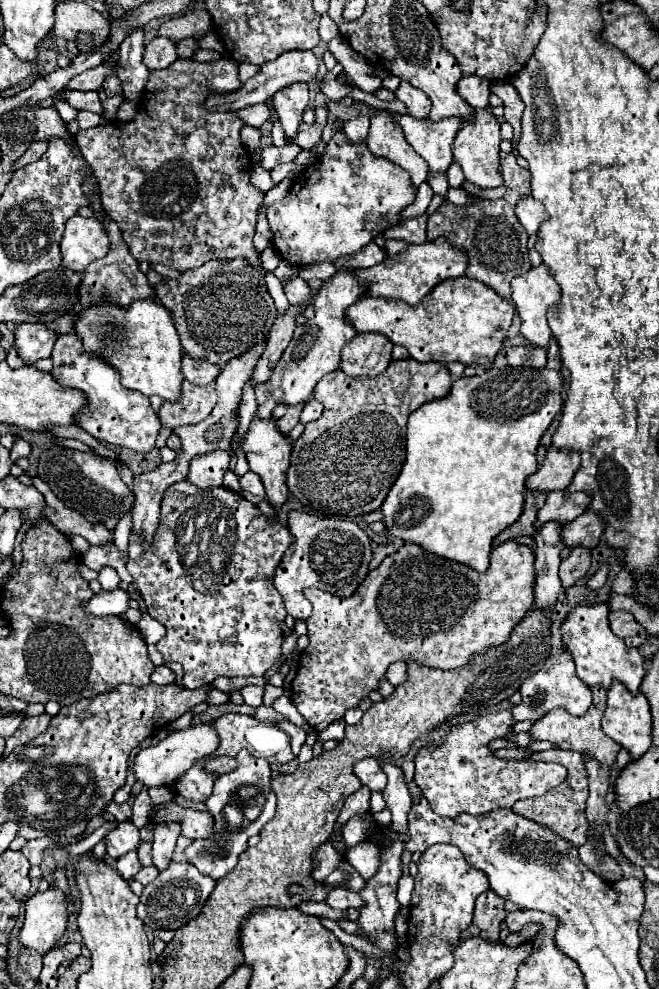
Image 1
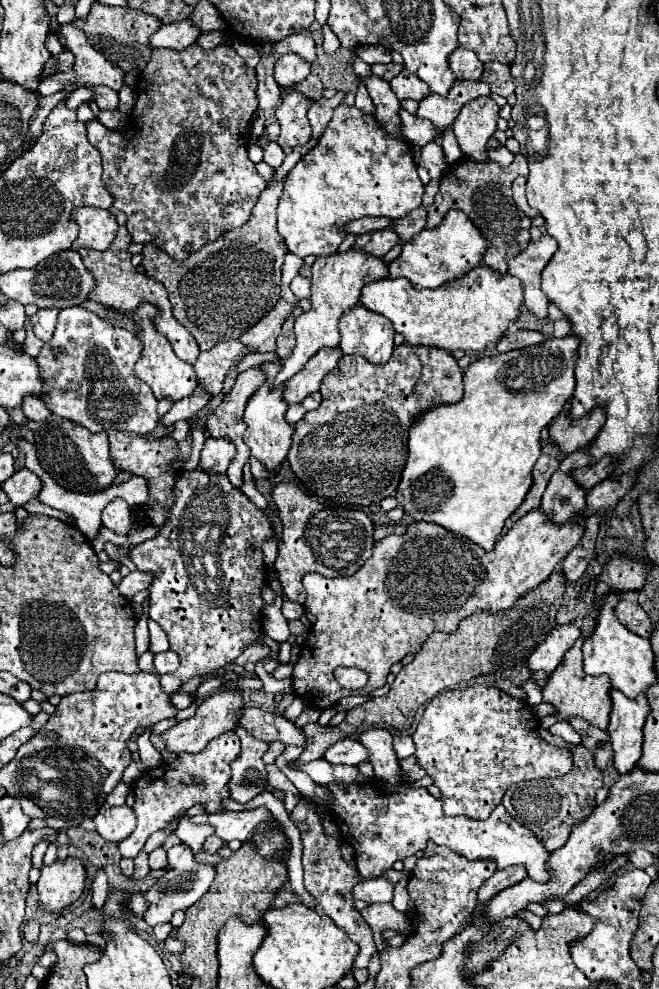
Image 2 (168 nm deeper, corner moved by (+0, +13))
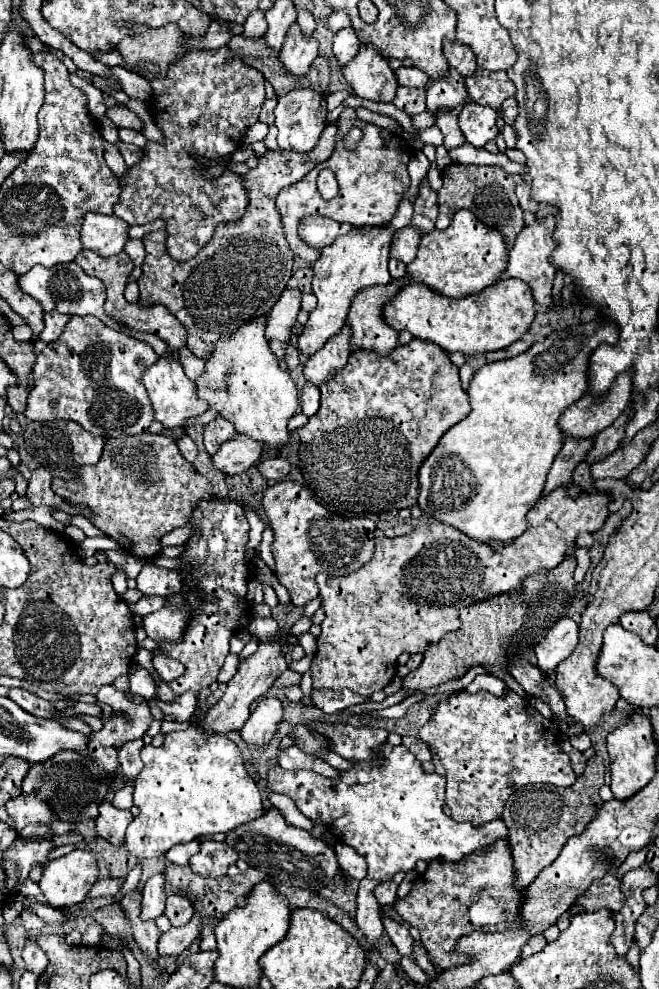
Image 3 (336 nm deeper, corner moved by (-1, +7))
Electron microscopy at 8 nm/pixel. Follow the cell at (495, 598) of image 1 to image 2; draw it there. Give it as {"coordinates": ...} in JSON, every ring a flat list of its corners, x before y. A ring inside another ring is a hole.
{"coordinates":[[532,509,524,517,520,517,508,533,494,545,492,551,484,551,480,545,456,535,436,523,414,521,408,525,404,535,388,535,382,541,374,543,372,557,352,575,352,577,334,577,328,579,320,573,304,575,306,587,306,611,316,615,316,623,308,631,306,643,302,645,300,659,294,665,292,685,296,695,308,705,316,709,328,709,338,703,338,699,346,695,368,695,374,689,386,683,390,667,402,661,410,653,418,653,422,643,430,633,454,633,458,623,482,609,502,611,516,603,518,597,538,587,548,575,556,569,556,565,578,545,584,535,584,517,574,515,566,523,554,523,544,511],[336,667,358,667,368,673,368,683,358,691,348,691,338,685,334,679]]}

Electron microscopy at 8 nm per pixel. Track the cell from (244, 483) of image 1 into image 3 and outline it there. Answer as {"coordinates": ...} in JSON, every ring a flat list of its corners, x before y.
{"coordinates":[[273,457,273,459,263,459,257,463,257,469,259,473,265,477,265,479,273,479,273,481,281,481,285,479,285,475,289,473,291,469,291,463,283,457]]}

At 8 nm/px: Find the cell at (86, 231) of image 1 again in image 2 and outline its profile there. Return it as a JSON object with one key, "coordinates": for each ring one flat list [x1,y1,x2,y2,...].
{"coordinates":[[78,207,78,209,74,209,72,219,80,227,80,235,74,241,72,249,88,247,88,249,104,251,110,247,110,243,116,237,116,231,118,231,116,217,106,209]]}

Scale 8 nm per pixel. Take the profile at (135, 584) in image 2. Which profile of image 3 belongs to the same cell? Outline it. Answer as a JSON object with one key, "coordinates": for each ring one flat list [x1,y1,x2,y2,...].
{"coordinates":[[143,565,141,573,137,575,137,589,143,595,161,595,167,597,169,593,177,593,181,589,181,573,159,569,153,565]]}

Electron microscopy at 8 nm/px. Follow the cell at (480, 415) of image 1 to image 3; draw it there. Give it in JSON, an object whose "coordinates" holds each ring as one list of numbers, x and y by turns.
{"coordinates":[[595,319,591,323,581,323,551,333,545,343,535,343,517,357,481,367,473,375,467,389,471,399,471,413,441,437,431,455,425,459,423,467,419,467,417,505,421,511,439,523,453,525,461,533,485,545,493,541,507,543,519,537,525,531,525,515,541,497,545,475,555,459,555,453,563,445,557,419,569,405,585,395,587,365,593,349,605,341,617,343,617,335,619,331,613,323]]}

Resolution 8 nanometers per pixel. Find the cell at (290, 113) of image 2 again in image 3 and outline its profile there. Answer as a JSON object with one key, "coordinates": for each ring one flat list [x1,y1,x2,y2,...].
{"coordinates":[[295,89,293,93,287,93,277,101,279,103,275,107,275,127,279,129,279,135,277,135,279,147,287,151,307,153,317,145,317,139,325,127,325,117,327,117,325,95,313,93,313,89]]}

